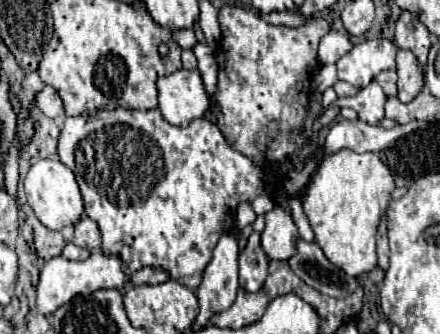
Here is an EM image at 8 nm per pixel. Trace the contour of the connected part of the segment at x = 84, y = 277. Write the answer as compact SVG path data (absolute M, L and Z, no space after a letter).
M94 251L86 261L70 261L66 257L54 257L40 269L40 281L36 287L36 309L40 315L50 315L74 295L88 295L96 289L124 287L128 277L122 271L122 261L118 257L106 257L102 251Z

